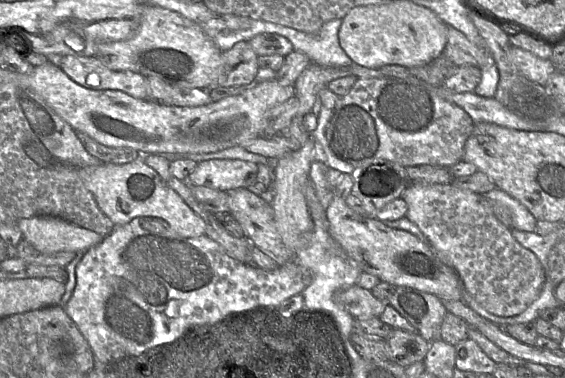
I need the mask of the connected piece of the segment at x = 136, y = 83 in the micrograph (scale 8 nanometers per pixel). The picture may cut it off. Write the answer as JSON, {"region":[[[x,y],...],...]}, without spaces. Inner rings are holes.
{"region":[[[64,55],[60,68],[83,87],[93,90],[119,90],[136,99],[149,99],[149,87],[144,76],[128,70],[110,70],[95,56]]]}

